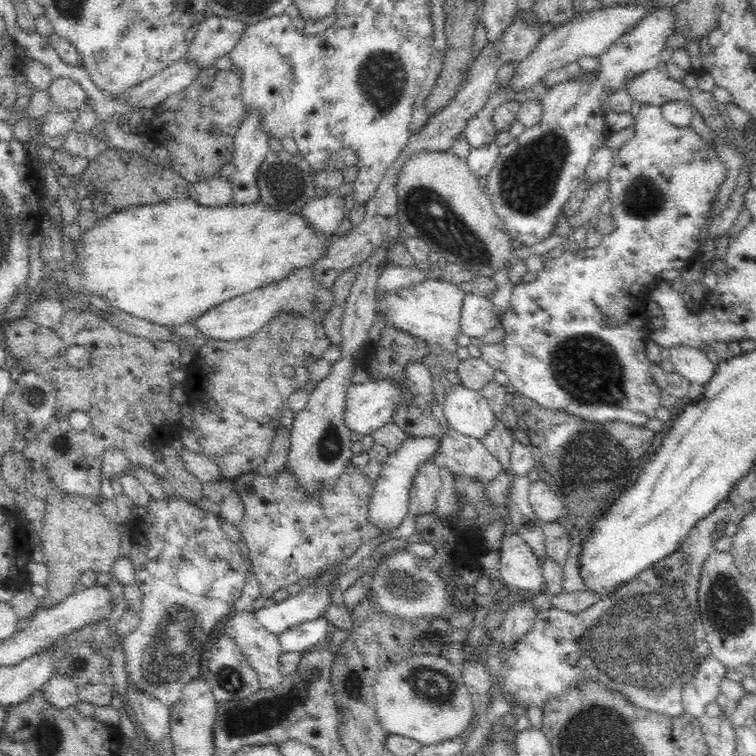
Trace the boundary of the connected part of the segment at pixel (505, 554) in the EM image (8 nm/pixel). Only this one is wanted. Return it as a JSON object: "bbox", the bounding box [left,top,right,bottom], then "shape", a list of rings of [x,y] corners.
{"bbox":[500,531,547,594],"shape":[[[514,531],[505,534],[500,554],[500,584],[510,590],[537,594],[547,586],[538,560],[528,543]]]}

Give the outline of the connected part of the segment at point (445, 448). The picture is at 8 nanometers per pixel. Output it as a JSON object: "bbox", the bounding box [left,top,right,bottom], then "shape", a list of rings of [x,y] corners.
{"bbox":[430,428,505,482],"shape":[[[450,428],[430,460],[436,466],[445,466],[455,476],[467,476],[483,482],[494,480],[505,472],[499,458],[490,454],[480,440],[463,436]]]}

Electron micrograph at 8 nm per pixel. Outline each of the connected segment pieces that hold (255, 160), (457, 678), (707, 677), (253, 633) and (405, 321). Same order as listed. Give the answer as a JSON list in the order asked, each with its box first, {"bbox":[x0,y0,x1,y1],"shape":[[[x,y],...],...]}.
[{"bbox":[230,112,269,205],"shape":[[[246,112],[234,139],[232,163],[235,173],[230,176],[234,205],[255,203],[261,198],[257,174],[269,153],[268,135],[260,125],[260,113]]]},{"bbox":[372,654,475,746],"shape":[[[414,654],[410,658],[404,658],[394,665],[383,668],[372,684],[372,693],[374,693],[372,696],[374,709],[384,731],[416,740],[422,746],[445,742],[462,734],[475,712],[473,698],[465,685],[461,665],[448,661],[442,655]]]},{"bbox":[682,654,726,720],"shape":[[[708,654],[697,666],[692,680],[684,685],[682,691],[684,713],[705,720],[706,706],[715,702],[721,692],[720,681],[726,676],[724,665]]]},{"bbox":[221,611,284,689],"shape":[[[250,611],[232,614],[221,630],[233,638],[244,658],[256,671],[262,689],[275,689],[284,678],[279,658],[283,653],[278,637],[267,631]]]},{"bbox":[377,279,465,351],"shape":[[[430,279],[420,284],[406,287],[395,291],[393,293],[385,293],[382,297],[377,295],[377,313],[381,312],[384,314],[385,328],[390,326],[396,328],[399,332],[404,332],[409,336],[414,336],[420,340],[424,340],[428,343],[439,344],[446,350],[456,351],[458,346],[456,345],[456,337],[461,334],[461,309],[462,302],[465,293],[462,291],[460,285],[449,283],[448,281],[440,281],[440,279]]]}]

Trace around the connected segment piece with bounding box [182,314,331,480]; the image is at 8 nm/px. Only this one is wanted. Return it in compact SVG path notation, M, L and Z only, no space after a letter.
M282 314L274 322L264 326L260 332L239 340L220 342L208 339L200 347L198 356L191 360L186 370L187 378L182 386L187 395L186 405L193 418L192 429L198 435L201 452L214 461L221 474L228 480L255 470L265 463L272 440L274 440L282 412L288 408L288 397L300 390L309 380L305 368L307 359L323 359L323 354L331 346L325 336L323 322L311 322L308 317Z

